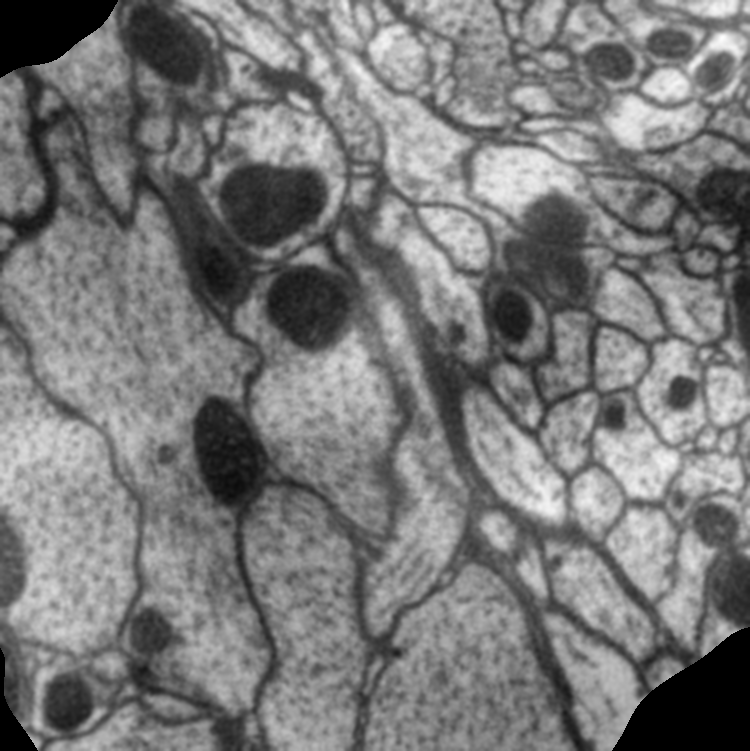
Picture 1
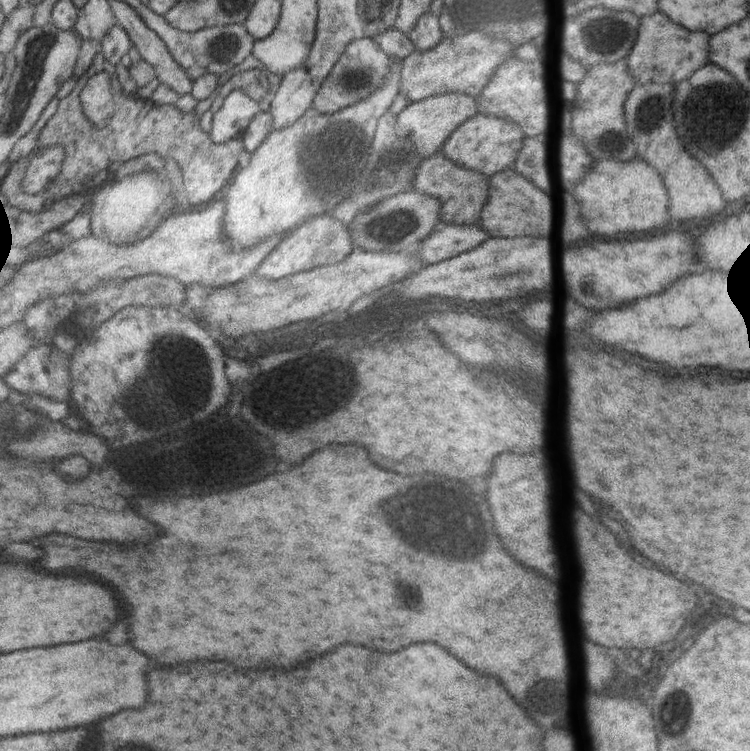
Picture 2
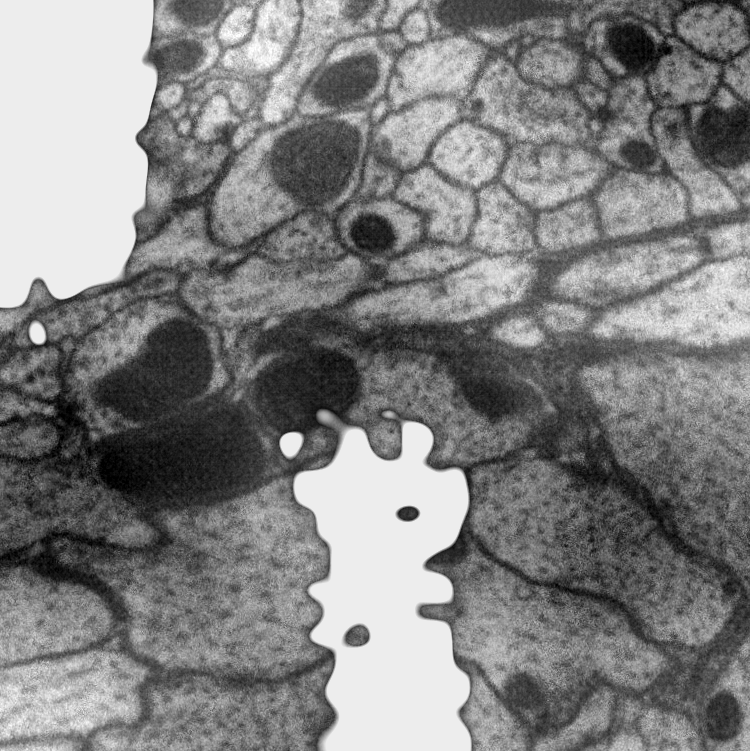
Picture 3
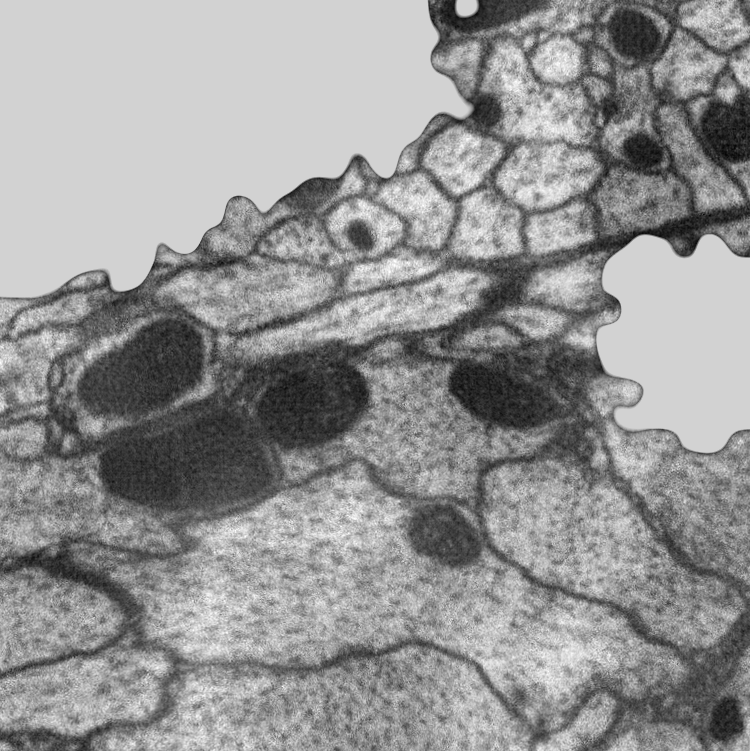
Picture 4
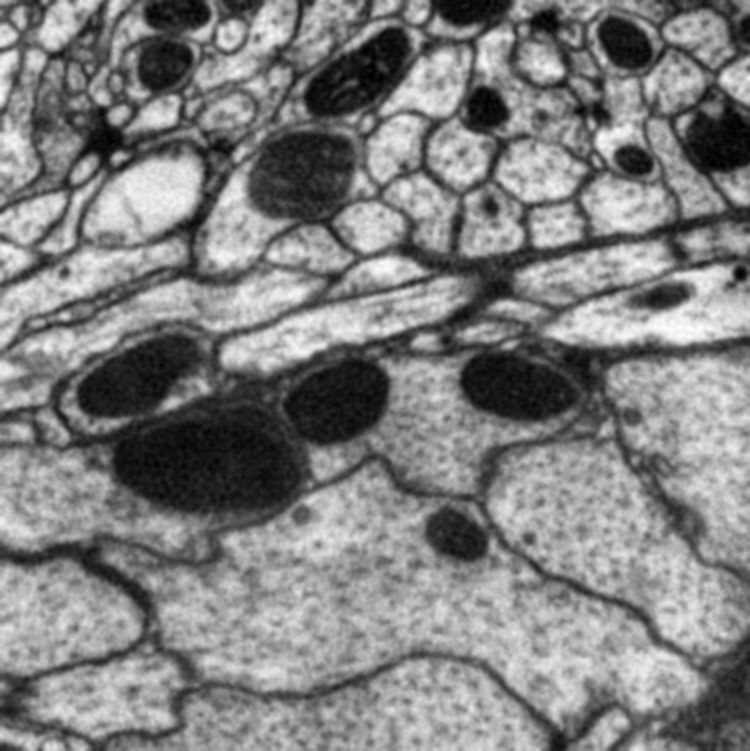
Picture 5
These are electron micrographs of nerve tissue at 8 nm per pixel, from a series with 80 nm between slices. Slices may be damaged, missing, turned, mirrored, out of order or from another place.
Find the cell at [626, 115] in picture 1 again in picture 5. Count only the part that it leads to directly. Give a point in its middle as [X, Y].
[272, 30]

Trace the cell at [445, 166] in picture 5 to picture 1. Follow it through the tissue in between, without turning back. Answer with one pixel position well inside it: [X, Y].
[620, 362]

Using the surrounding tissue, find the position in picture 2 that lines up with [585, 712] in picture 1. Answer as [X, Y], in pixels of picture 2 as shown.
[735, 351]

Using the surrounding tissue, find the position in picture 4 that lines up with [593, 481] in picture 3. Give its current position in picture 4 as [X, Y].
[591, 488]

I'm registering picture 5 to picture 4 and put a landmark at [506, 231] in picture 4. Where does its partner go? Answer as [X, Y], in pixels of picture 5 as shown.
[519, 227]

